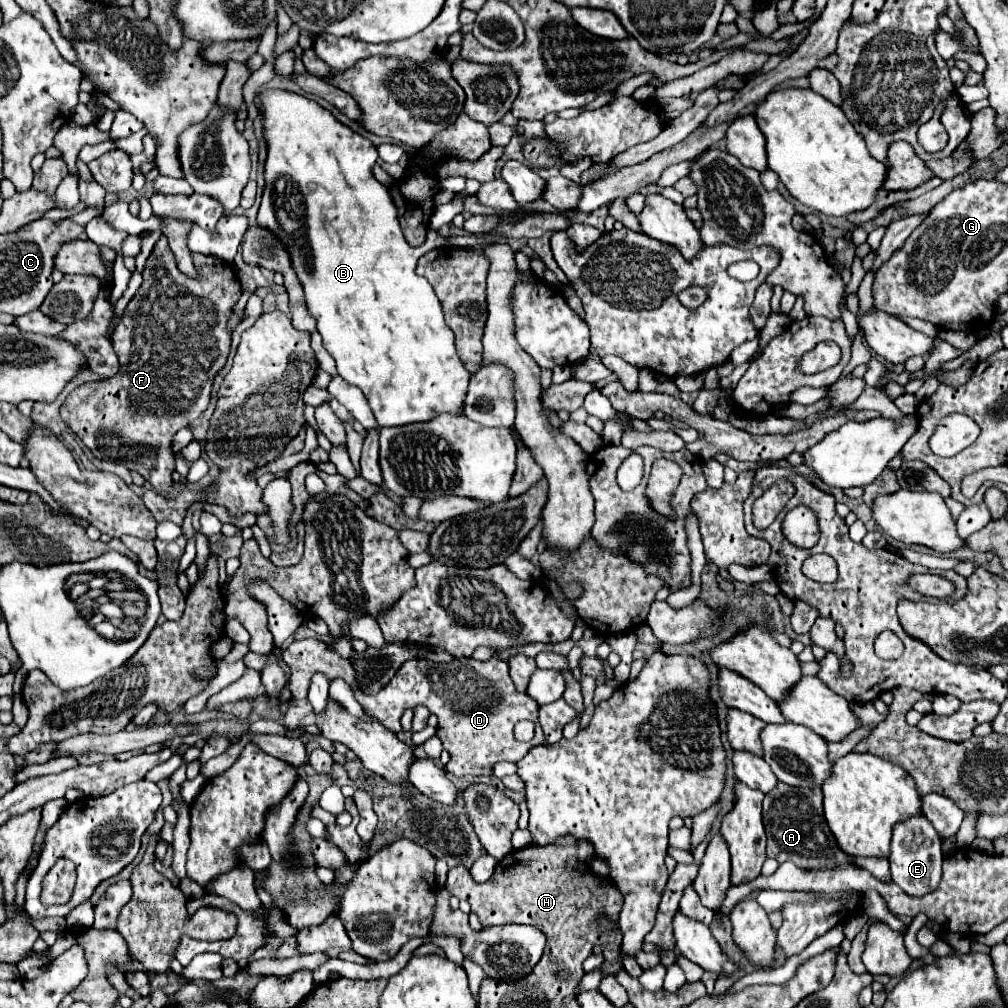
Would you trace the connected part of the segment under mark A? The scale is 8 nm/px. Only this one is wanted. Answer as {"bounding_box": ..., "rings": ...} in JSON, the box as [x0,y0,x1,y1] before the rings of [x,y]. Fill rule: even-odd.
{"bounding_box":[763,783,851,871],"rings":[[[777,783],[765,795],[763,801],[763,823],[767,833],[767,857],[777,861],[793,861],[797,867],[807,871],[819,871],[829,865],[839,865],[851,861],[851,855],[835,843],[831,829],[827,827],[823,815],[823,793],[821,789],[803,791],[801,787],[791,787],[787,783]]]}

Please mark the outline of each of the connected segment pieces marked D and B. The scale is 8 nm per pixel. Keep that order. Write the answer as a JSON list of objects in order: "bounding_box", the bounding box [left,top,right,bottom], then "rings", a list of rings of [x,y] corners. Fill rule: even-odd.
[{"bounding_box":[355,659,545,775],"rings":[[[409,659],[399,667],[395,679],[379,691],[379,695],[367,695],[355,689],[355,697],[361,707],[375,719],[379,719],[393,733],[399,731],[399,719],[403,709],[425,705],[431,713],[439,717],[437,737],[443,741],[443,749],[449,751],[451,761],[447,771],[465,775],[493,775],[493,765],[499,761],[519,761],[531,747],[545,745],[543,731],[539,727],[537,715],[539,705],[527,695],[519,693],[509,677],[509,667],[503,659],[453,659],[449,663],[433,663],[429,659]],[[529,719],[535,723],[535,737],[527,743],[517,741],[513,727]]]},{"bounding_box":[257,89,471,427],"rings":[[[265,89],[261,95],[257,95],[257,99],[259,99],[259,105],[261,105],[259,111],[261,111],[263,135],[265,135],[265,143],[267,143],[267,159],[265,159],[265,171],[263,171],[265,187],[263,187],[261,207],[259,207],[259,213],[257,213],[257,223],[261,227],[267,227],[271,233],[275,233],[277,239],[281,239],[281,243],[287,247],[287,251],[291,255],[291,263],[293,263],[295,273],[297,273],[297,279],[301,281],[301,285],[305,289],[307,311],[317,321],[317,331],[323,337],[323,347],[337,361],[337,373],[347,383],[359,387],[365,393],[377,423],[383,425],[383,427],[395,427],[395,425],[407,425],[407,423],[415,423],[415,421],[427,421],[427,419],[433,419],[435,415],[445,413],[445,411],[461,413],[471,373],[463,367],[461,359],[455,353],[453,331],[445,325],[441,303],[439,303],[431,283],[427,283],[427,279],[423,279],[423,277],[419,277],[415,273],[419,257],[425,255],[427,251],[446,247],[448,238],[442,237],[437,231],[429,228],[426,240],[422,245],[411,247],[405,241],[405,237],[401,233],[401,227],[399,227],[399,213],[395,211],[395,203],[391,199],[391,193],[389,193],[389,189],[385,185],[381,185],[373,177],[373,171],[371,171],[375,161],[377,161],[375,145],[369,139],[365,139],[363,135],[359,135],[353,129],[349,129],[347,125],[343,125],[341,121],[337,121],[331,111],[327,111],[325,107],[321,107],[313,99],[307,99],[307,97],[299,95],[299,93],[283,91],[283,89]]]}]

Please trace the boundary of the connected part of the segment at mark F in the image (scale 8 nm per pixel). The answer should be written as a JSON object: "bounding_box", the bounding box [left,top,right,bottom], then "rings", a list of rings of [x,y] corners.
{"bounding_box":[61,237,241,495],"rings":[[[159,237],[145,263],[143,283],[131,297],[121,321],[113,331],[113,349],[121,363],[119,373],[111,379],[83,383],[81,387],[73,389],[61,405],[63,421],[71,427],[73,433],[79,435],[83,445],[95,457],[113,463],[125,463],[129,469],[141,473],[141,477],[147,479],[159,495],[171,495],[175,485],[171,479],[171,473],[175,471],[175,453],[171,451],[175,433],[195,421],[211,401],[213,379],[225,367],[231,347],[227,319],[233,311],[233,305],[241,297],[237,273],[233,273],[229,263],[199,253],[193,253],[193,263],[197,277],[181,275],[167,237]]]}

